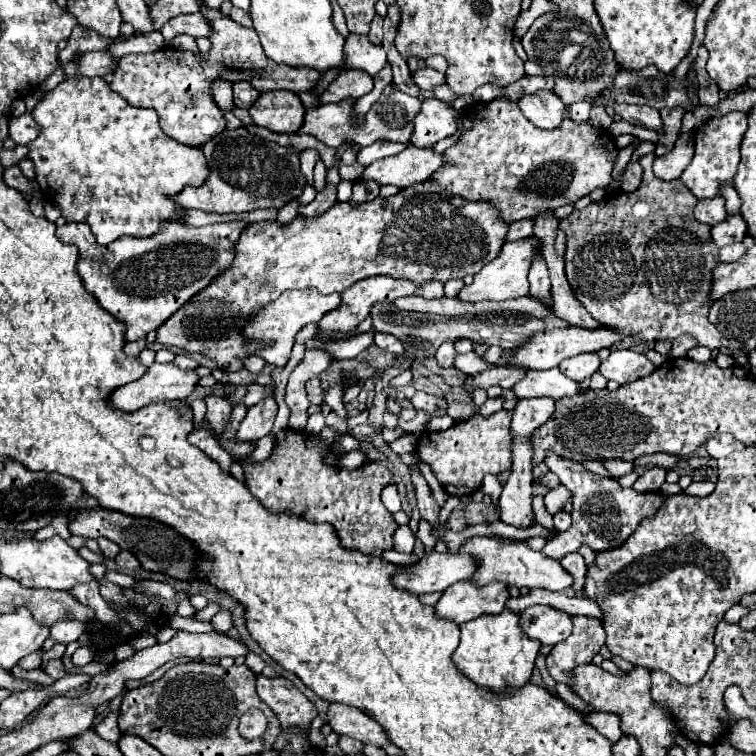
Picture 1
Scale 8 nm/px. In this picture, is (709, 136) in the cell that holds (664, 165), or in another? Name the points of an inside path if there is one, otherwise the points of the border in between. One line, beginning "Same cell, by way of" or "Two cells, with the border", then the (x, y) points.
Two cells, with the border (680, 179), (681, 174), (685, 171), (685, 168), (687, 168), (687, 166), (691, 163), (691, 160), (693, 159), (695, 153), (695, 132)

